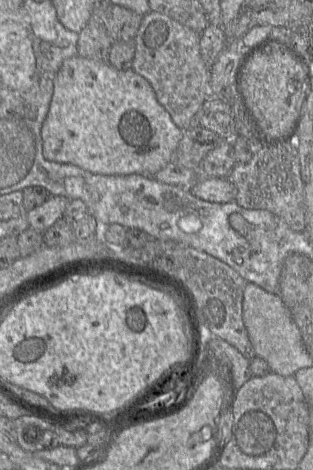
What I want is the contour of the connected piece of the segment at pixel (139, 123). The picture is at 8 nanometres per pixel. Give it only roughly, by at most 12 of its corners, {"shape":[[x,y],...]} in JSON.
{"shape":[[76,55],[43,157],[154,177],[183,131],[132,69]]}

